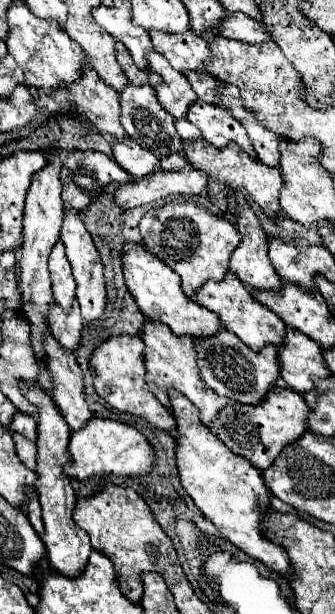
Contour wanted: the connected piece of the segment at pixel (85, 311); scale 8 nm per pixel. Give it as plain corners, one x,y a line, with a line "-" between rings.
68,210
64,214
64,224
62,224
62,234
60,234
60,240
64,242
66,246
66,256
70,260
70,266
72,266
72,272
74,272
74,278
76,278
76,300
80,304
80,310
82,310
82,320
84,322
94,322
94,320
100,320
104,316
104,310
106,310
106,280
104,280
104,266
102,266
102,260
100,260
100,254
92,242
92,236
88,234
88,230
84,228
78,212
72,212

